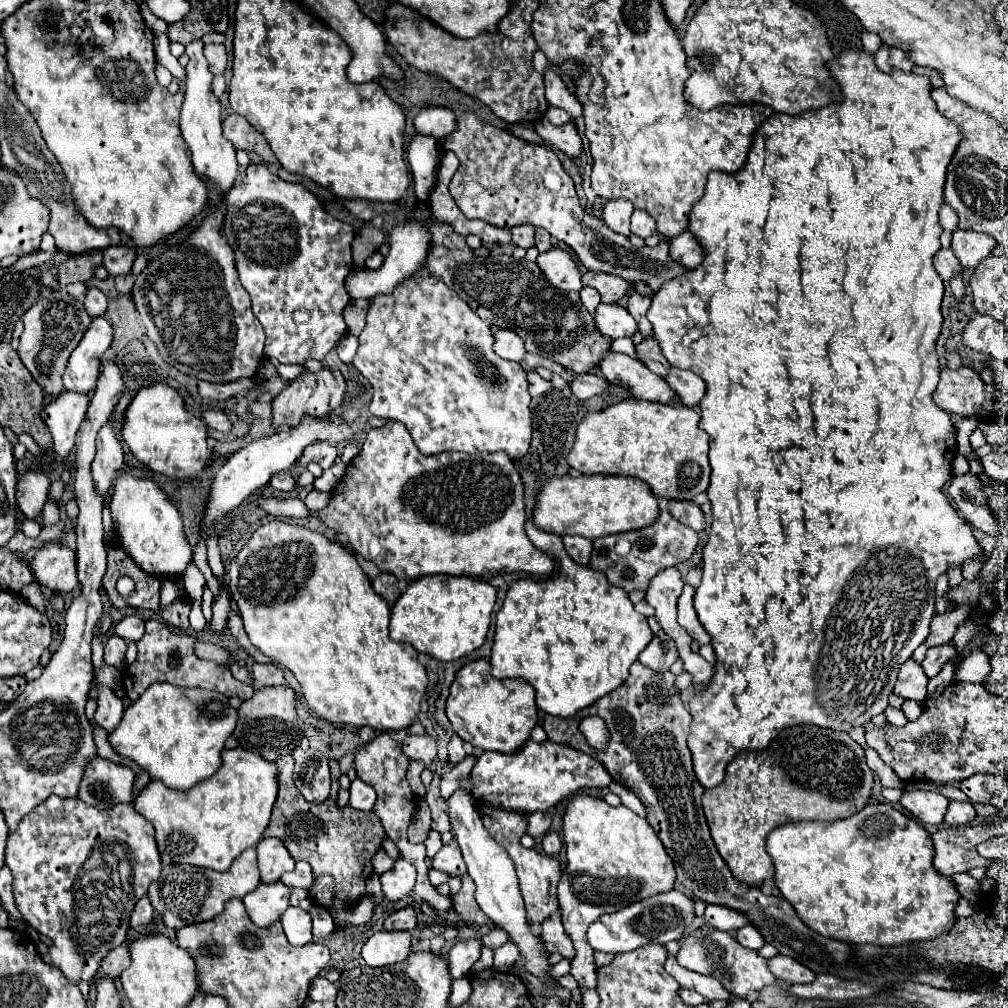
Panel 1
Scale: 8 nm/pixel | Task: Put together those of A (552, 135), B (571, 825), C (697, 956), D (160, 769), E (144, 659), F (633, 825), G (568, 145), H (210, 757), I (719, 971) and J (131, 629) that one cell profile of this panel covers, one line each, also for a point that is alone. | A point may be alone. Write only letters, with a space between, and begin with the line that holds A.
A G
B F
C I
D H
E
J

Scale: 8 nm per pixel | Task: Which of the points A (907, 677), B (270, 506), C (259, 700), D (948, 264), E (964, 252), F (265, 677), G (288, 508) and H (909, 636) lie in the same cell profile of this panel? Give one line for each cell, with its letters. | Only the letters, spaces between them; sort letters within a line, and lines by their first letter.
A
B G
C
D
E
F
H

